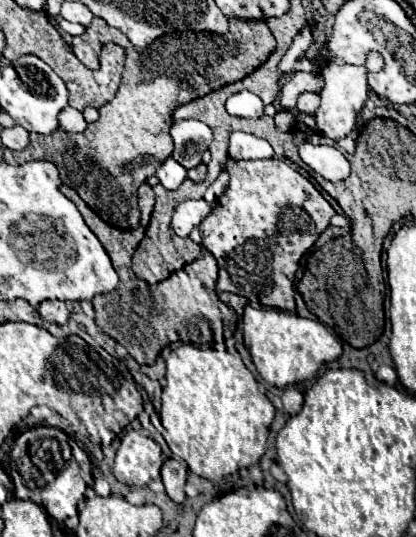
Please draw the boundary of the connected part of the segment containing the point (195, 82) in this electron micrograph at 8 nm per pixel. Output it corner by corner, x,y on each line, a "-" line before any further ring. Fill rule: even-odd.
95,18
83,36
73,36
73,54
83,64
89,64
89,60
97,58
101,44
109,40
125,48
127,62
119,92
99,108
99,120
89,124
81,134
63,130
49,136
31,134
27,152
33,160
55,162
61,180
71,186
101,220
115,228
135,230
141,218
137,188
147,176
155,174
157,166
173,152
169,134
173,112
195,98
251,74
275,50
275,38
263,20
229,18
229,32
223,36
205,30
171,32
153,40
147,48
137,50
119,28
111,28
101,18

